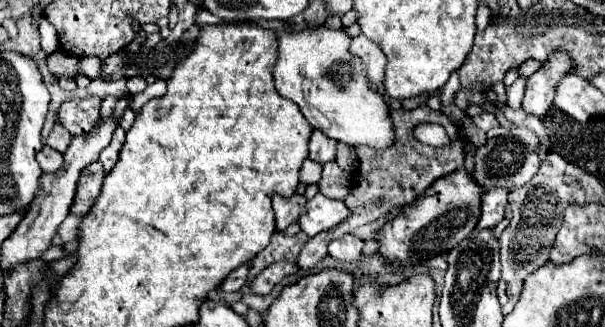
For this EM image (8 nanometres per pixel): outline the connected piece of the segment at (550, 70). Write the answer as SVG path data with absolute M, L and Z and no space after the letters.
M561 49L553 51L547 61L541 63L541 69L535 71L525 87L525 97L523 97L523 109L531 115L543 117L555 97L555 89L559 85L559 81L567 75L575 73L575 61L571 57L567 57L567 53L563 53Z

